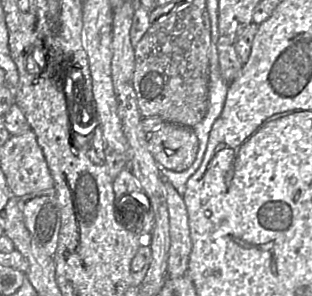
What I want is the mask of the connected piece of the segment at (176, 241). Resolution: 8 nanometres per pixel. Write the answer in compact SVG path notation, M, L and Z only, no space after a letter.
M166 182L166 199L169 213L170 247L167 259L167 279L186 274L192 241L188 213L183 196Z

